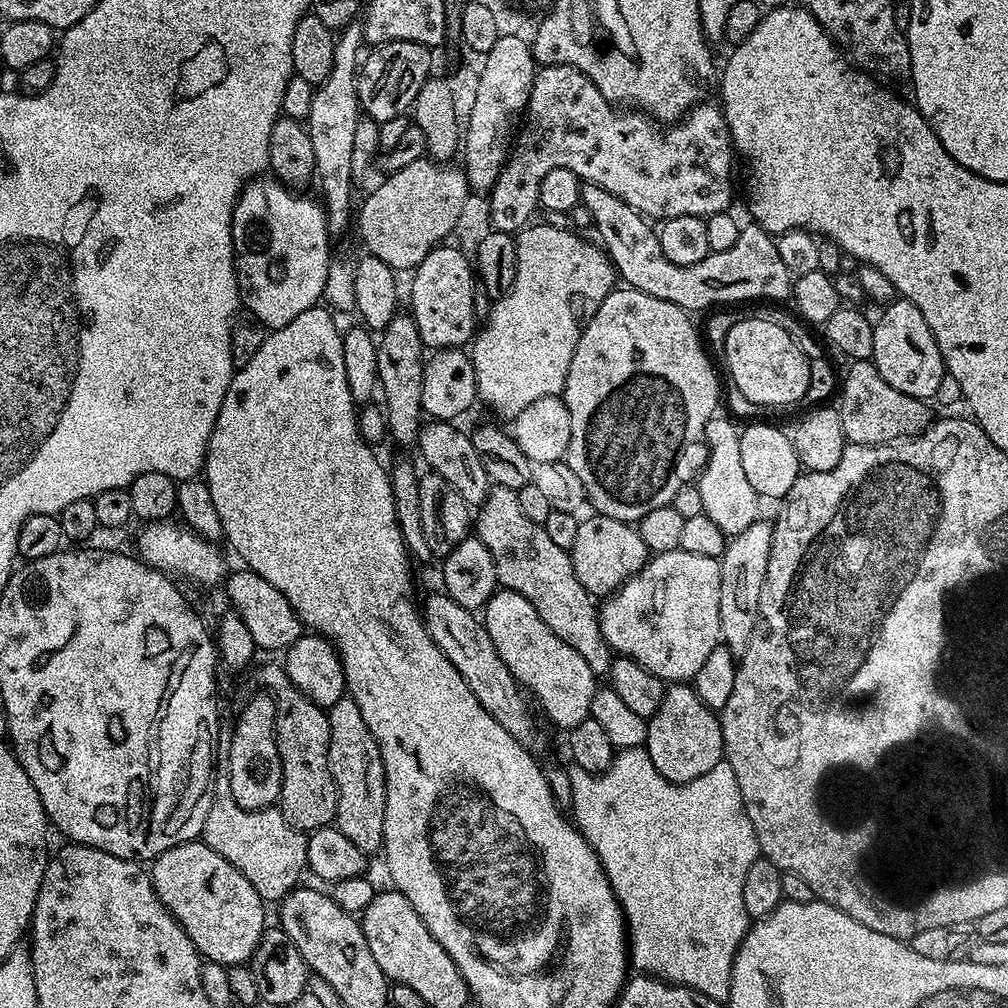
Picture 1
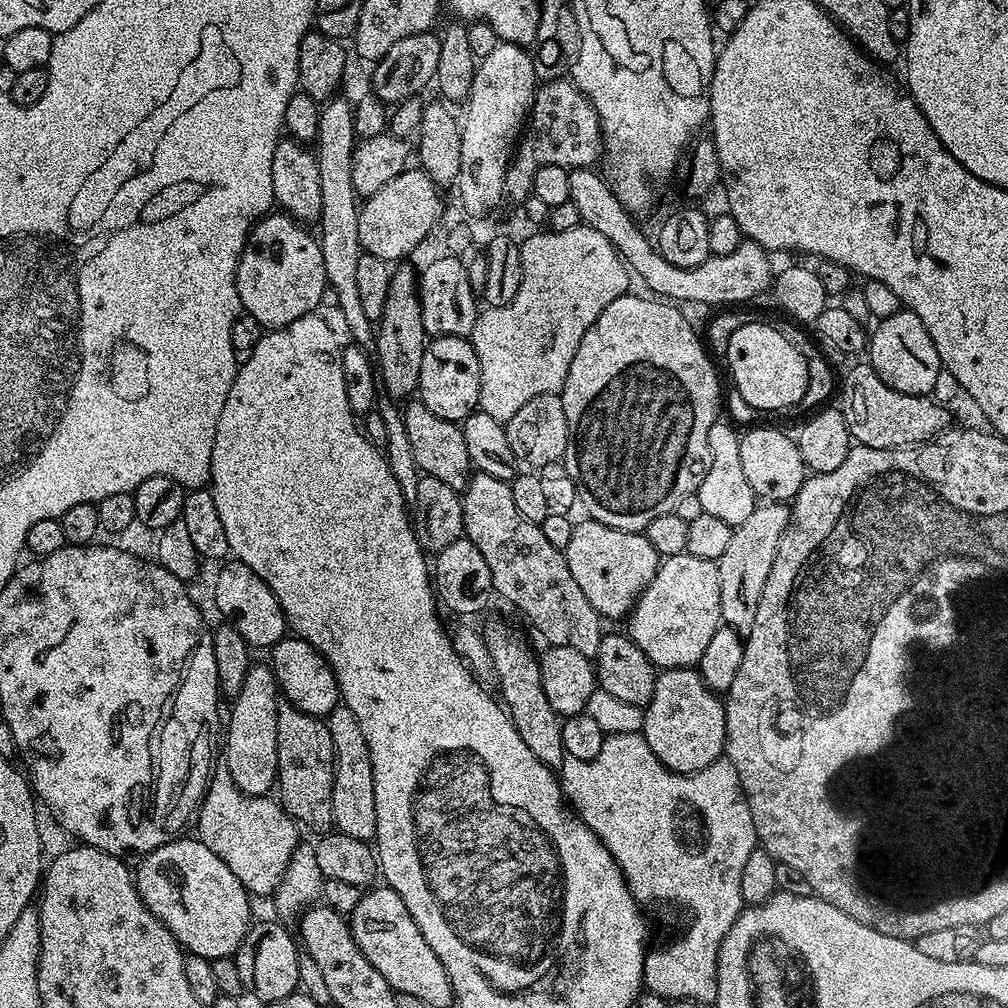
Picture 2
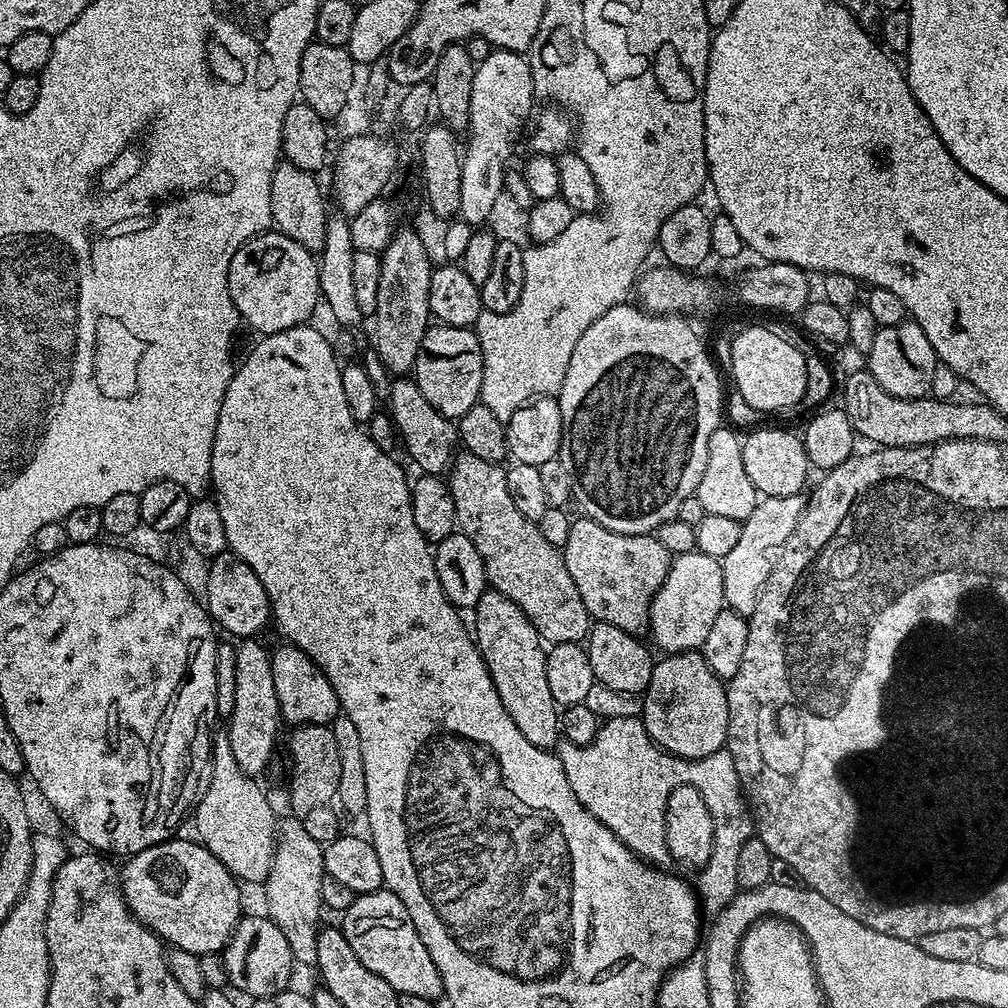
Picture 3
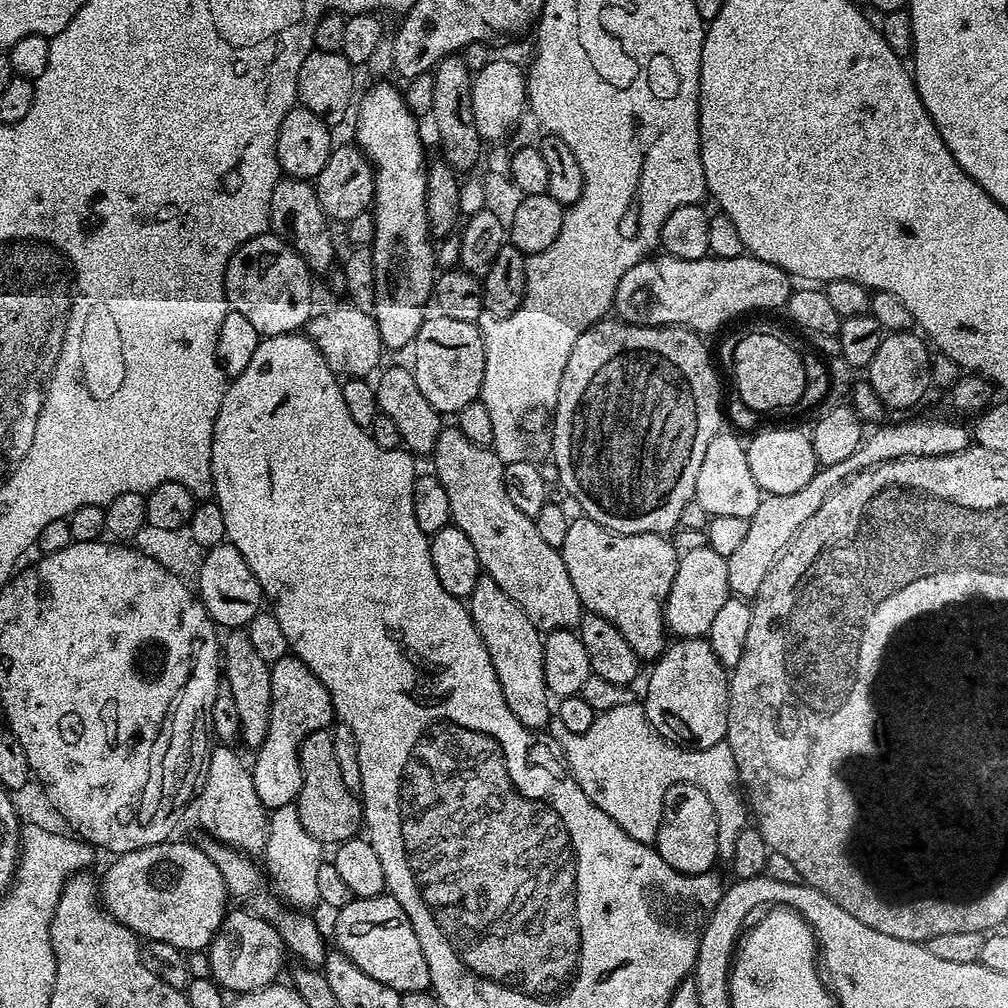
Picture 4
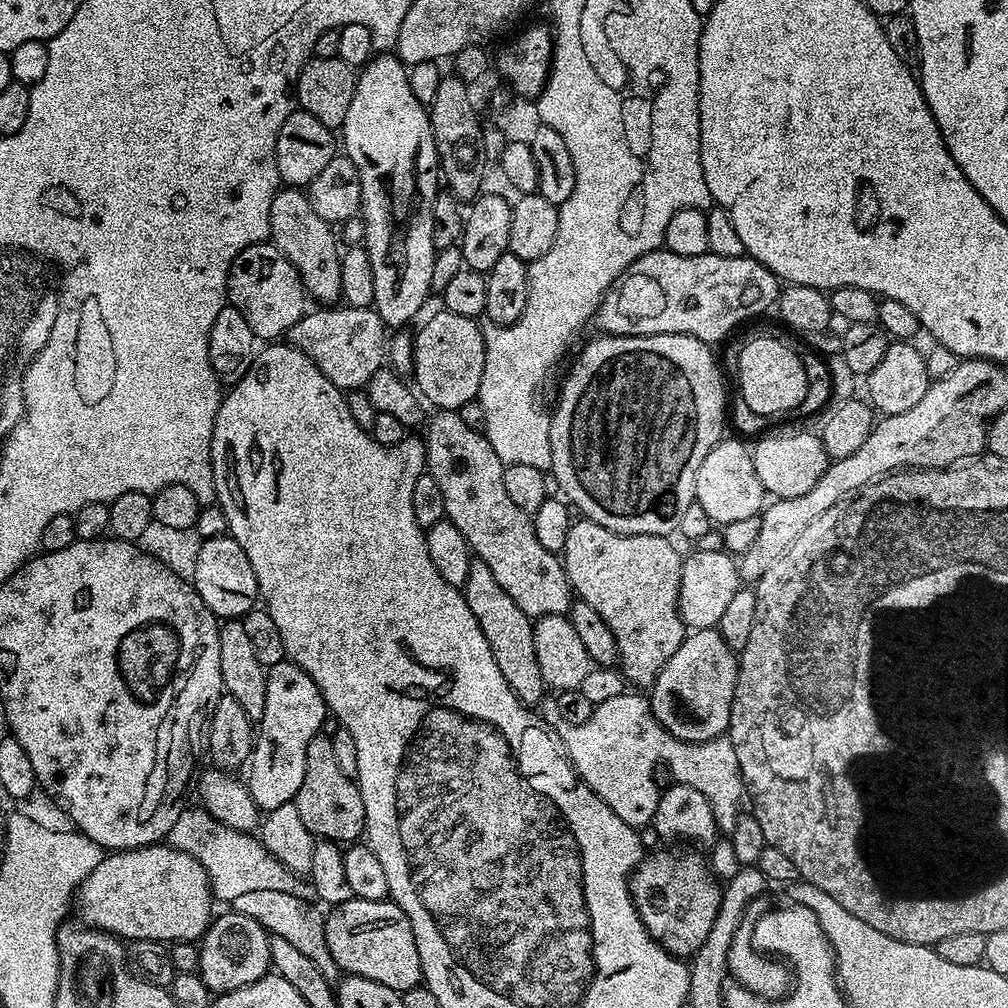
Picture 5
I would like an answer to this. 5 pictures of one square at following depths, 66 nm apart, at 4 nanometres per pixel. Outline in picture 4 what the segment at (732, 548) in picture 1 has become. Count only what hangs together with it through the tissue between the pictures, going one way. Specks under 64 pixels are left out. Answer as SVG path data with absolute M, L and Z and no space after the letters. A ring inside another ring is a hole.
M928 420L925 424L888 424L885 428L876 428L867 433L861 440L858 450L850 454L850 458L842 458L842 462L834 462L834 466L823 466L802 486L802 490L794 490L794 494L765 495L761 499L758 510L748 517L746 539L734 554L726 557L728 562L728 591L745 598L755 597L756 591L766 582L766 574L776 564L780 555L788 549L788 543L798 534L798 530L810 518L814 518L814 510L832 496L832 491L840 487L849 476L857 476L868 468L878 466L882 462L901 460L907 456L949 456L969 447L970 432L952 420Z

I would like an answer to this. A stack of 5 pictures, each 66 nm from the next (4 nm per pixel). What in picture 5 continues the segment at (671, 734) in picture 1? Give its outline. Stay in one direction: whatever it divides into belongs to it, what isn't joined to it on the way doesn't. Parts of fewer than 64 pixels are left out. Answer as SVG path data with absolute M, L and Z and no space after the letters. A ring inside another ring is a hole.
M719 627L698 628L685 635L682 646L670 654L666 666L650 686L654 718L676 740L705 744L727 733L738 678L737 653L726 646Z

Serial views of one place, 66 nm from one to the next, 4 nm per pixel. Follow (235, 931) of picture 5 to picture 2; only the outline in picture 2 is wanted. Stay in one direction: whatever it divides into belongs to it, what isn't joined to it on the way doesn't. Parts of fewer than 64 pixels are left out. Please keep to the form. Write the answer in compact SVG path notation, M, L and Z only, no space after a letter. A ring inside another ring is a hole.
M264 920L253 923L240 943L240 949L235 954L238 966L238 978L242 978L245 989L253 992L265 1005L271 1006L275 1000L281 1000L292 995L298 988L298 958L301 956L298 940L280 924L271 924Z

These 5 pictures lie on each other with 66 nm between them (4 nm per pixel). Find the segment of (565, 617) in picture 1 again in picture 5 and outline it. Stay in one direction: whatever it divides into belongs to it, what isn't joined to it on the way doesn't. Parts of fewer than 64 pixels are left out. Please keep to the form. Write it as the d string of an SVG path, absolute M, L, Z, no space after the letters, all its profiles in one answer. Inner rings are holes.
M440 410L435 415L433 420L431 417L427 421L428 433L423 433L422 436L424 462L427 475L432 476L442 490L442 498L446 502L445 517L450 522L454 522L458 530L462 530L462 538L466 538L473 557L490 566L498 586L502 586L502 590L506 590L506 594L510 594L510 598L518 602L518 610L533 618L565 615L572 607L574 593L572 585L568 582L568 575L564 572L561 557L538 543L532 518L522 510L518 510L514 502L510 502L502 482L505 465L498 458L498 454L494 454L494 446L490 446L481 429L466 426L466 422L462 422L459 411Z

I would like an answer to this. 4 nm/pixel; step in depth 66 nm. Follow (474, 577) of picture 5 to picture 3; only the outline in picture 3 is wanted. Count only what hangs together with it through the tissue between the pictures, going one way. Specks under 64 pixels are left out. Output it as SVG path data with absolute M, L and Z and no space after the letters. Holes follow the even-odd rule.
M489 587L482 598L478 598L474 615L476 646L510 722L514 722L514 726L518 726L520 733L534 746L555 749L561 739L558 727L560 712L546 678L548 658L545 641L541 640L538 630L534 630L530 618L526 618L526 614L522 614L522 610L518 610L518 606L496 588Z

